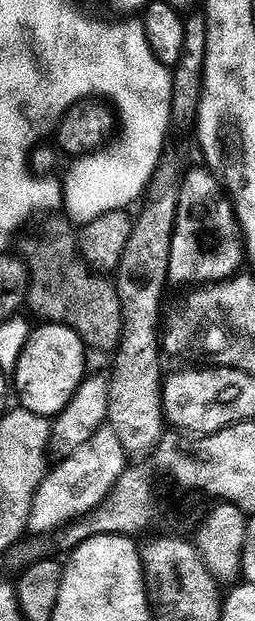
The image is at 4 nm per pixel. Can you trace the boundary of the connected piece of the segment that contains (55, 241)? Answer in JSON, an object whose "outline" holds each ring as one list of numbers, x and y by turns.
{"outline":[[55,217,43,225,36,241,27,245,27,265,31,268,31,305,35,313,44,322,52,325,64,325,83,340,88,350,100,349,101,352,110,354,118,349,119,340,123,337,123,308,119,291,114,280,106,281,106,276,92,270,91,266,83,260,74,236,70,237,71,225,61,218]]}

